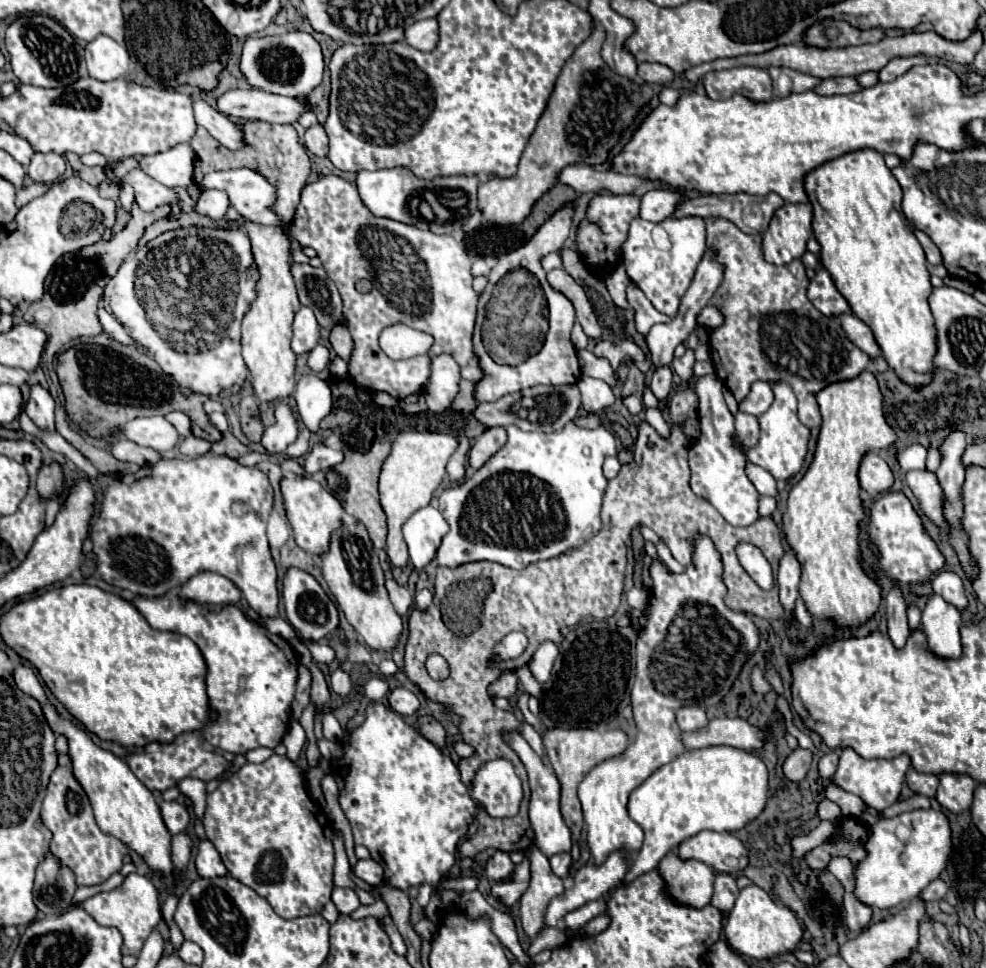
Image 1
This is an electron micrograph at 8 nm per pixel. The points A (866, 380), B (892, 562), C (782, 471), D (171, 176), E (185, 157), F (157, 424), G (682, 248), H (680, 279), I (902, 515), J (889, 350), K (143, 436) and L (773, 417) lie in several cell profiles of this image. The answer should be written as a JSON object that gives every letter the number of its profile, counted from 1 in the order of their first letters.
{"A":1,"B":2,"C":3,"D":4,"E":4,"F":5,"G":6,"H":6,"I":2,"J":7,"K":5,"L":3}

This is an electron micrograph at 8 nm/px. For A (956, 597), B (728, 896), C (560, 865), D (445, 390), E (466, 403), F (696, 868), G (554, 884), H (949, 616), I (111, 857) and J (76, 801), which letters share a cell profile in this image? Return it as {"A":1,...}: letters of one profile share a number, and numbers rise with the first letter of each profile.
{"A":1,"B":2,"C":3,"D":4,"E":5,"F":6,"G":7,"H":8,"I":9,"J":9}

